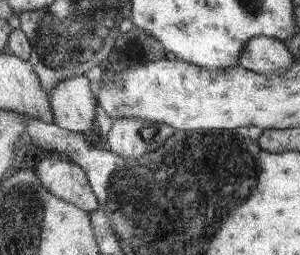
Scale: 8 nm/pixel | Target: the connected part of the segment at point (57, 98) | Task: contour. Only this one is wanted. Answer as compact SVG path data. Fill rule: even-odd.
M74 75L58 82L50 92L49 101L56 126L80 133L95 127L97 98L86 75Z

